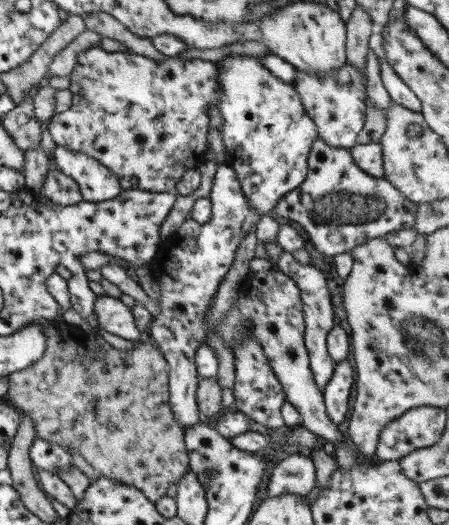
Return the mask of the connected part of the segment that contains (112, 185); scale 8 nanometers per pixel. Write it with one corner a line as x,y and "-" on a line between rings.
57,147
54,160
63,174
77,182
83,201
97,203
111,200
124,190
117,173
85,153

